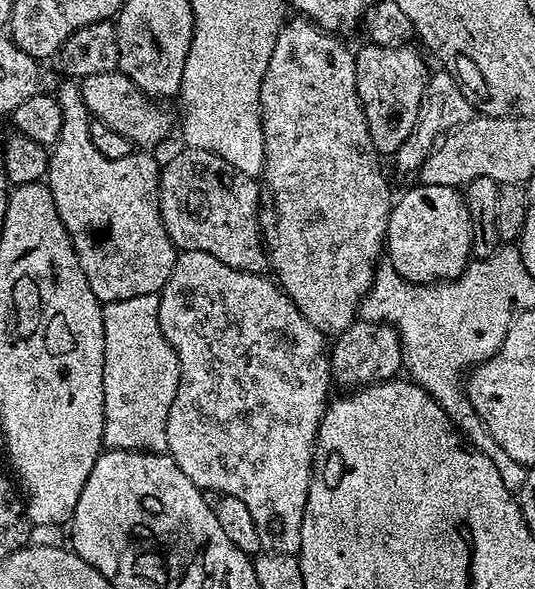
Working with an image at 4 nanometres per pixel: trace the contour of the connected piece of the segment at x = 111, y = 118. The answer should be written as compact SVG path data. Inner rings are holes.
M120 70L114 72L105 72L99 74L91 74L89 77L83 77L79 80L81 90L81 100L87 106L90 117L99 122L104 122L107 126L111 126L111 130L116 130L118 134L123 134L123 138L127 138L138 149L153 150L156 144L161 144L169 136L169 131L174 131L175 116L169 112L164 112L160 108L158 101L154 97L147 95L139 86L135 86L135 82L131 78L127 78Z

